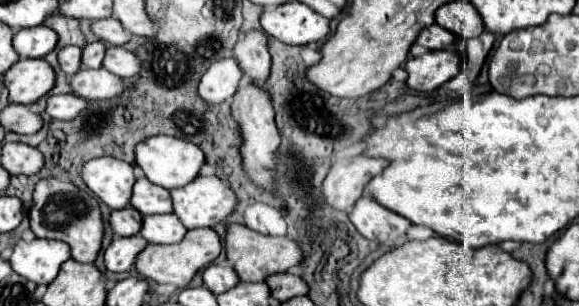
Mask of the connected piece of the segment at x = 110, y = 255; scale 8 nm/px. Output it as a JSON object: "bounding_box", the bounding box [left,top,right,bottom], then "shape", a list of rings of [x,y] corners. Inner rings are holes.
{"bounding_box":[105,235,147,271],"shape":[[[141,235],[115,237],[105,251],[105,267],[109,271],[129,271],[135,265],[137,255],[147,247]]]}

